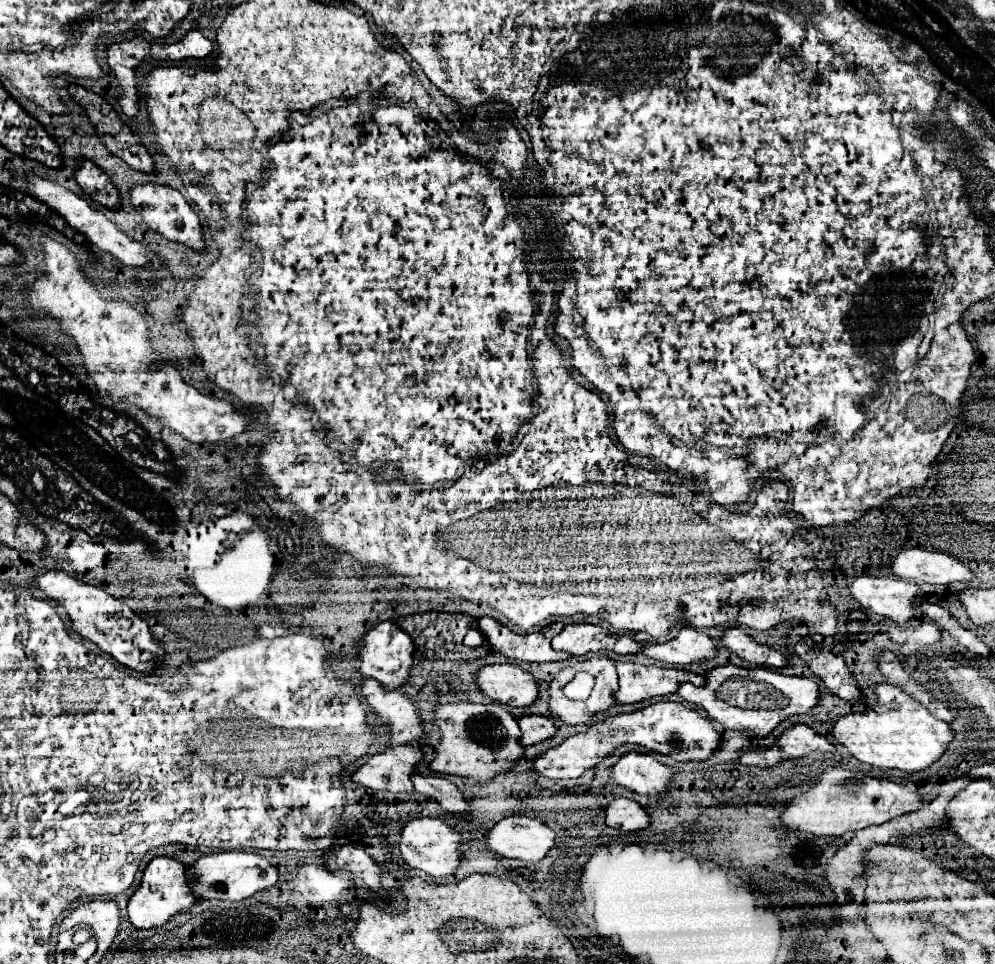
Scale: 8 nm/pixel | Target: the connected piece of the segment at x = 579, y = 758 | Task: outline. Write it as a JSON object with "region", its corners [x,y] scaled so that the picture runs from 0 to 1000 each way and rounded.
{"region":[[[664,727],[648,735],[642,735],[638,740],[624,740],[618,744],[610,744],[608,748],[594,752],[588,760],[572,765],[564,775],[552,777],[546,785],[540,785],[536,794],[542,804],[552,808],[580,808],[590,798],[598,796],[604,787],[616,783],[616,779],[628,771],[646,773],[650,779],[666,781],[666,783],[680,779],[680,789],[684,791],[684,789],[715,787],[715,783],[725,775],[725,769],[727,769],[725,760],[713,750],[711,744],[707,744],[698,735],[686,729]]]}

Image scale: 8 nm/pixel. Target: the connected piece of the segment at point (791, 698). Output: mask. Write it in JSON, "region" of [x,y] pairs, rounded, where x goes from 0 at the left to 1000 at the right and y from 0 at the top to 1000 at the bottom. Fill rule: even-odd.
{"region":[[[731,690],[717,694],[715,698],[709,700],[709,704],[711,704],[709,713],[684,711],[680,719],[688,727],[701,731],[711,744],[725,750],[727,754],[749,758],[761,767],[777,760],[777,756],[785,748],[797,742],[813,740],[825,725],[823,711],[817,704],[785,700],[779,694],[767,694],[767,692],[747,694],[747,692]]]}

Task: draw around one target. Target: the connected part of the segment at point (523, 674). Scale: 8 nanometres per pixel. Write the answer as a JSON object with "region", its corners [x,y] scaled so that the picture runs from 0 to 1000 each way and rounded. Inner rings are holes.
{"region":[[[491,690],[477,704],[485,721],[514,733],[532,733],[542,723],[540,704],[520,690]]]}

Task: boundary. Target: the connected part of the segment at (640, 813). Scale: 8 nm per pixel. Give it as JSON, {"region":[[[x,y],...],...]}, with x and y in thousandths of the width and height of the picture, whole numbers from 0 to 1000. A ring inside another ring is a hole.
{"region":[[[618,827],[614,835],[608,839],[608,854],[616,860],[634,864],[652,858],[650,841],[636,829]]]}

